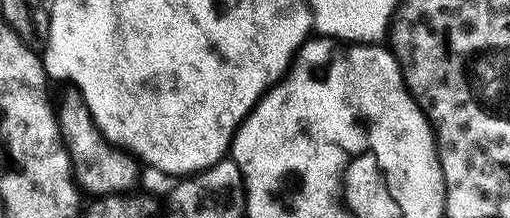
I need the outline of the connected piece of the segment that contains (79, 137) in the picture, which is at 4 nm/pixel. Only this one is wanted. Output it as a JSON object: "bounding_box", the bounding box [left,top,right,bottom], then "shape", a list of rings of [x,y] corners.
{"bounding_box":[56,87,142,195],"shape":[[[68,87],[64,94],[58,97],[56,121],[60,124],[60,134],[68,149],[68,157],[72,161],[72,175],[76,184],[85,194],[92,195],[123,195],[133,192],[140,181],[142,165],[125,149],[112,145],[94,123],[90,115],[90,107],[86,107],[84,96],[75,87]]]}

